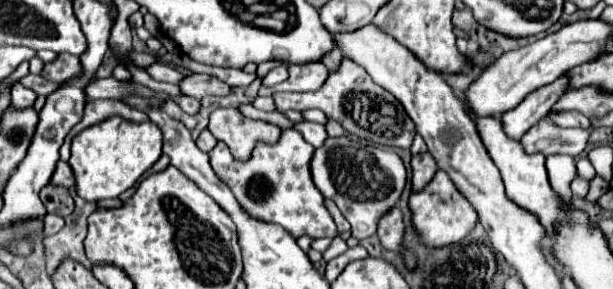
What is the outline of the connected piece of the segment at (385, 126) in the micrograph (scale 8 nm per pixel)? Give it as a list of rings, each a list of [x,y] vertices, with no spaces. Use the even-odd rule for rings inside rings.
[[[342,58],[338,70],[328,72],[324,86],[316,92],[276,92],[274,104],[278,112],[286,110],[310,110],[318,108],[328,118],[340,122],[350,134],[358,138],[368,138],[376,144],[392,146],[392,148],[410,148],[414,140],[414,122],[404,112],[402,104],[384,88],[372,82],[372,78],[358,64],[350,62],[350,58]]]

